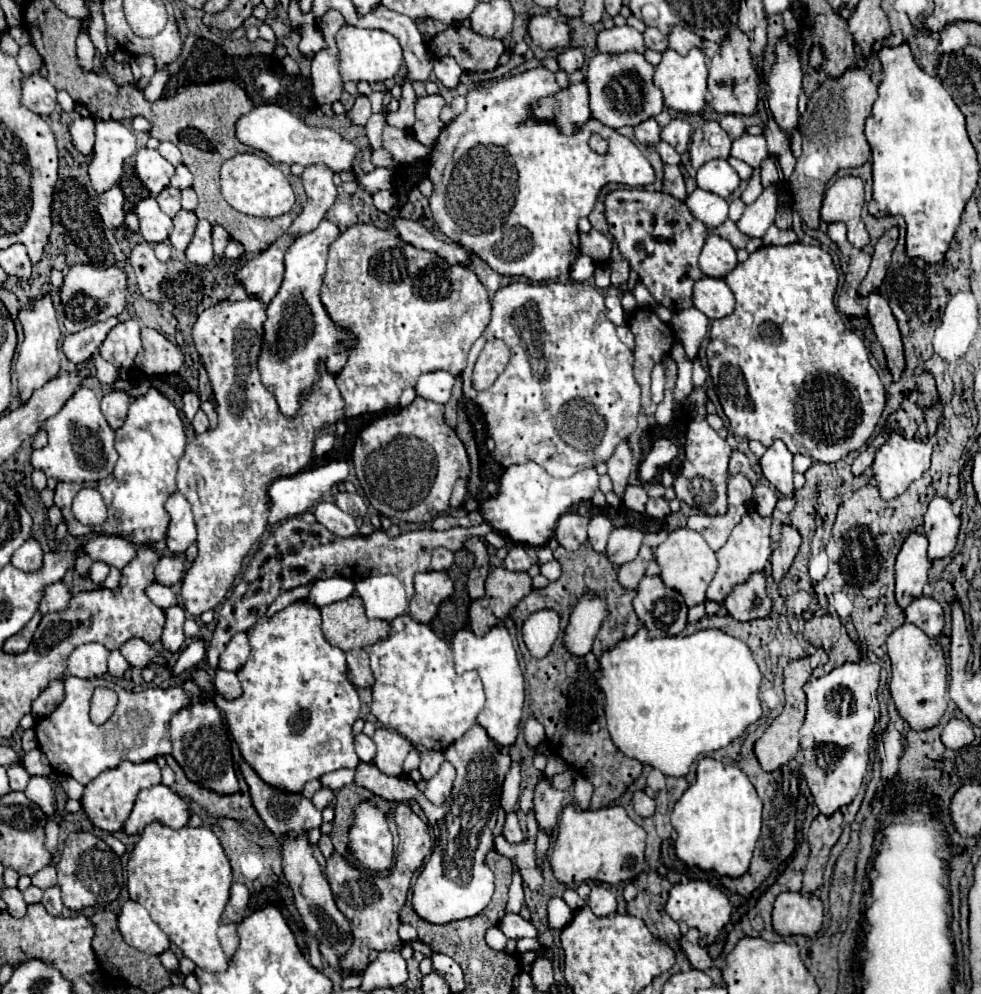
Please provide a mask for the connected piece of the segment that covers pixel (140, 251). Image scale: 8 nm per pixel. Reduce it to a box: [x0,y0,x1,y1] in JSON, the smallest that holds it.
[130,242,168,306]

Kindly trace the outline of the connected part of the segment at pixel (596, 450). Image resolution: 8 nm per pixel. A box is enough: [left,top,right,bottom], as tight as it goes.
[462,282,640,478]

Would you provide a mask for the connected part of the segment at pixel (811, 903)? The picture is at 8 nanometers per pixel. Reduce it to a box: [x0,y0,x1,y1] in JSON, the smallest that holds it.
[772,892,822,936]

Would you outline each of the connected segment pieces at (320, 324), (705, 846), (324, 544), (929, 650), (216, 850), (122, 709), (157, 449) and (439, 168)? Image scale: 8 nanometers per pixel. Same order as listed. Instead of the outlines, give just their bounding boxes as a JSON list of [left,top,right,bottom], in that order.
[[258,220,358,418],[672,756,762,878],[206,518,492,668],[886,620,948,730],[126,822,232,972],[34,676,190,786],[54,388,186,544],[428,66,654,282]]

